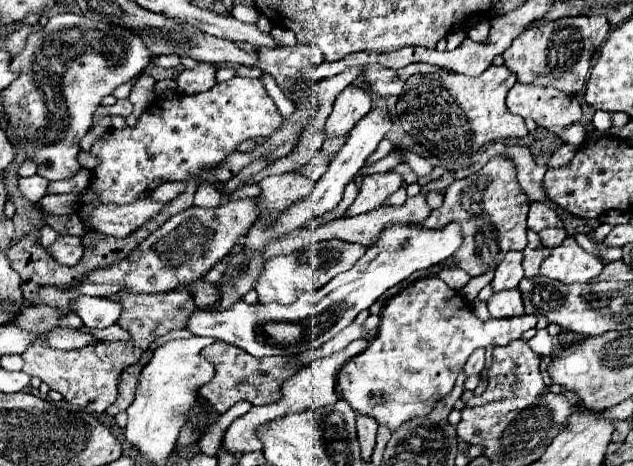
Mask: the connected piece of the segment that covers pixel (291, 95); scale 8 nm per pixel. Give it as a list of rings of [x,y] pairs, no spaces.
[[[295,44],[275,50],[261,48],[259,52],[259,68],[277,80],[279,88],[293,104],[307,102],[315,96],[315,82],[301,74],[305,66],[323,62],[323,54],[315,44]]]

